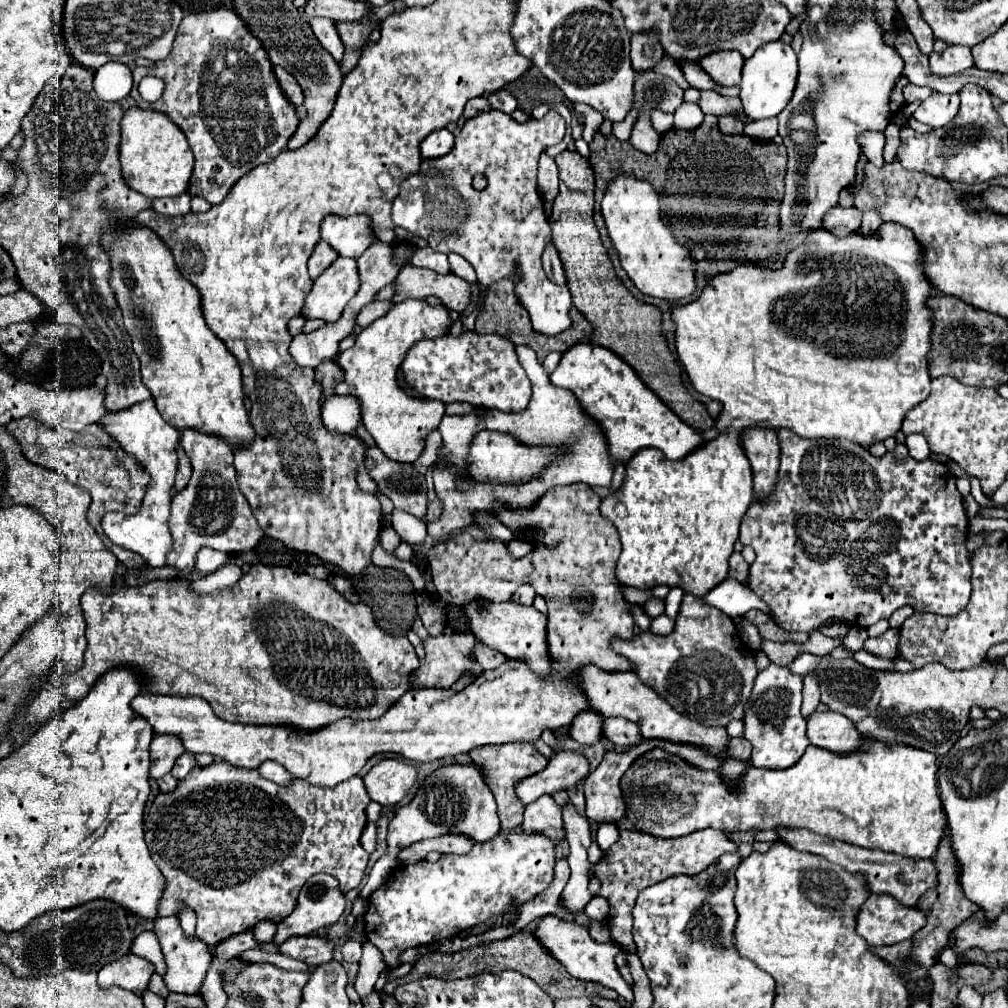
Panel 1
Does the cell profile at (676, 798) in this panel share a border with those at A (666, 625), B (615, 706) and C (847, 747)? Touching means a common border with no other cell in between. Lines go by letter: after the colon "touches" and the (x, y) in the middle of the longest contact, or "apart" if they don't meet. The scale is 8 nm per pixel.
A: apart
B: touches (727, 785)
C: touches (834, 752)

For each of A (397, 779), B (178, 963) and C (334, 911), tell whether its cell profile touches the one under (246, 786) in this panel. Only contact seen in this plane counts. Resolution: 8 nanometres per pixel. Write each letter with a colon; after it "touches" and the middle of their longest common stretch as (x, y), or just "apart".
A: touches (366, 790)
B: touches (202, 940)
C: touches (306, 881)

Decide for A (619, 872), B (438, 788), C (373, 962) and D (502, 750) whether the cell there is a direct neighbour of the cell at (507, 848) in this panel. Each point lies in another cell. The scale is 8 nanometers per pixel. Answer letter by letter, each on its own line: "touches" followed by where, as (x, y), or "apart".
A: apart
B: touches (383, 883)
C: touches (381, 952)
D: touches (509, 830)

